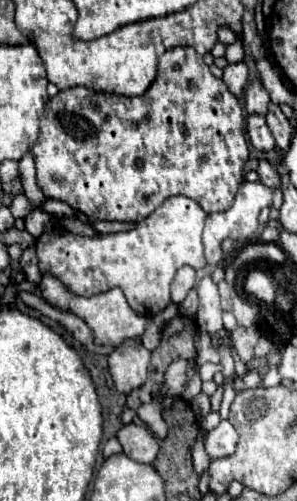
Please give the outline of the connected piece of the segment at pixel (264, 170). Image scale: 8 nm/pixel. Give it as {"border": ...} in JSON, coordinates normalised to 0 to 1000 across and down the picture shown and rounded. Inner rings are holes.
{"border":[[[872,321],[865,345],[872,345],[872,361],[879,361],[892,373],[906,373],[906,377],[939,377],[939,369],[946,369],[939,345],[926,341],[926,333],[912,333],[906,321]]]}

